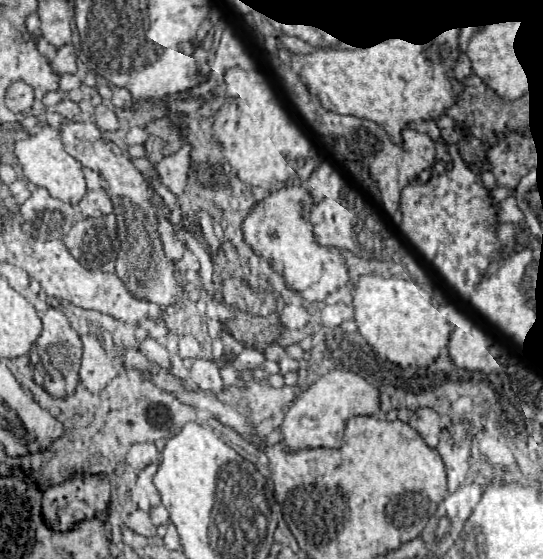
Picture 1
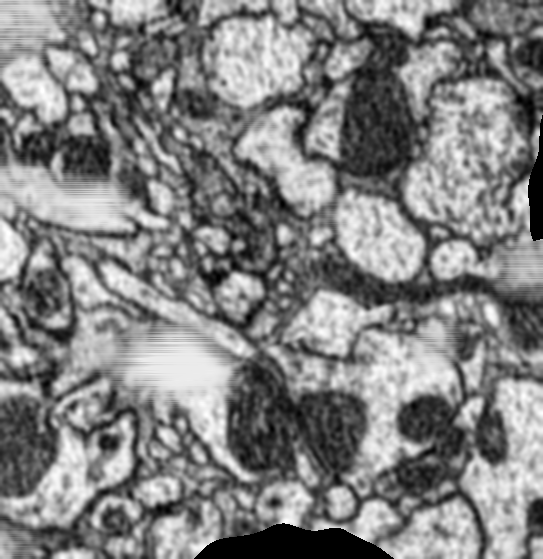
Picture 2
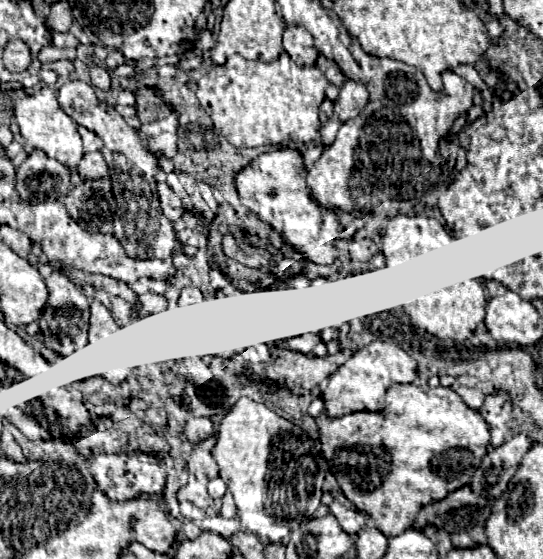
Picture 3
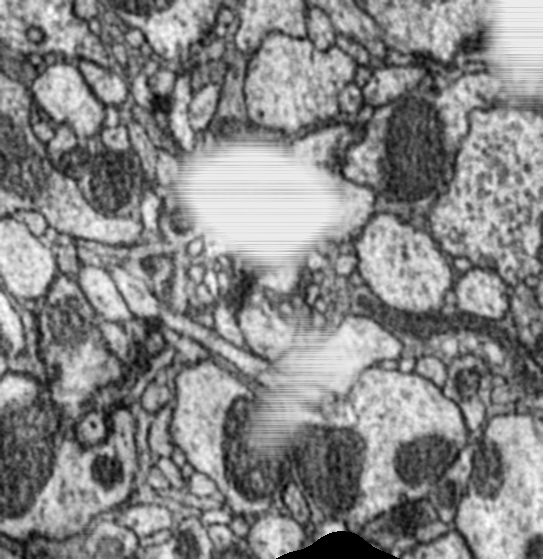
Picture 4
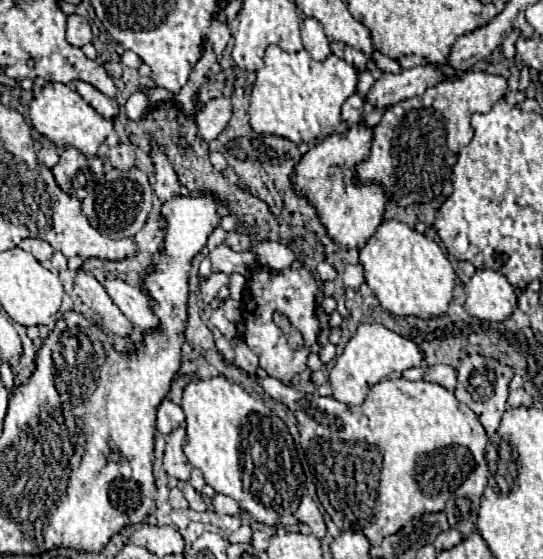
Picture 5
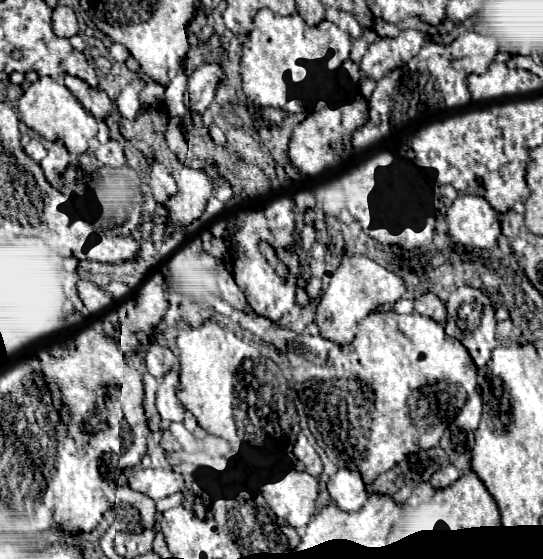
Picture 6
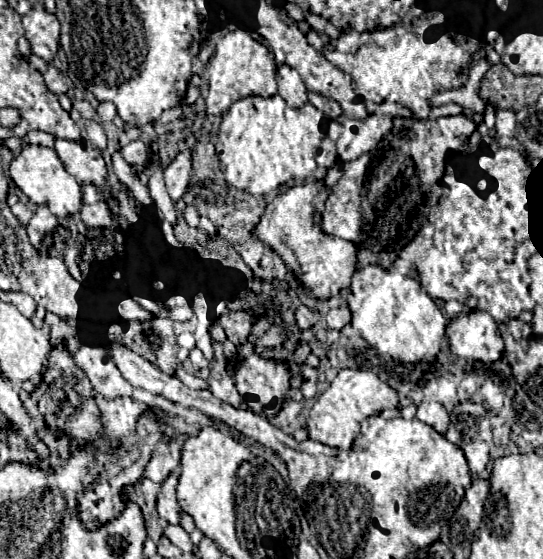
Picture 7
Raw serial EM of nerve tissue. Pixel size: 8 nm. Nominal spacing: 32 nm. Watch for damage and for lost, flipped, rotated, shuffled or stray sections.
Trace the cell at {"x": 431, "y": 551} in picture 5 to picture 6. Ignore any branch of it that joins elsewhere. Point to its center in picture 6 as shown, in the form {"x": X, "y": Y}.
{"x": 423, "y": 494}

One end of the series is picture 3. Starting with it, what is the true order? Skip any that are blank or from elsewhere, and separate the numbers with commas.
3, 1, 2, 7, 4, 6, 5

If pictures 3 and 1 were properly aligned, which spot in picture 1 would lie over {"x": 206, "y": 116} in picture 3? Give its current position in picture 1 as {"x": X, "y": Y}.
{"x": 215, "y": 151}

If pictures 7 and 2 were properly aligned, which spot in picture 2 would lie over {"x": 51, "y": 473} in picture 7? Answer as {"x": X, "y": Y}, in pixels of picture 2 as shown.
{"x": 25, "y": 378}

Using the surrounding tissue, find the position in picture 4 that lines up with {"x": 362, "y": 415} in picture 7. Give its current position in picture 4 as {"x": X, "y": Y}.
{"x": 362, "y": 364}

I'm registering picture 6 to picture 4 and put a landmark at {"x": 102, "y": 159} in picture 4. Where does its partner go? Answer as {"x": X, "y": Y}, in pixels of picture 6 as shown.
{"x": 96, "y": 177}

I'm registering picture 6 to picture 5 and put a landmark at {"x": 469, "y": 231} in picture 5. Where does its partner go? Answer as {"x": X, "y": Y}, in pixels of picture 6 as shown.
{"x": 448, "y": 153}

